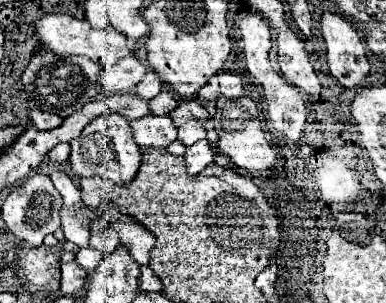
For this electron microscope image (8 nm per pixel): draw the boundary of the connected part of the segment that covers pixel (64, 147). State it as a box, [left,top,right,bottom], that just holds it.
[48,143,70,163]

